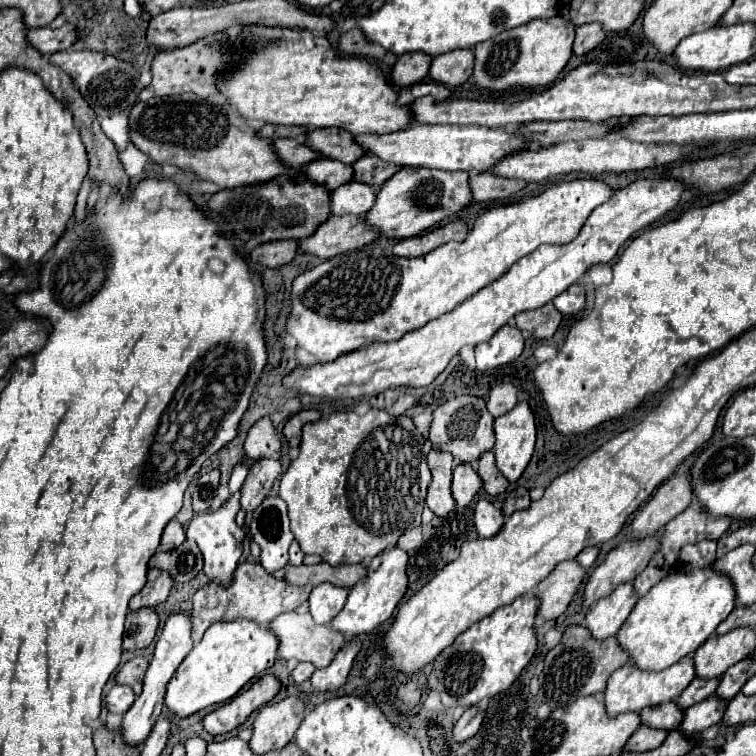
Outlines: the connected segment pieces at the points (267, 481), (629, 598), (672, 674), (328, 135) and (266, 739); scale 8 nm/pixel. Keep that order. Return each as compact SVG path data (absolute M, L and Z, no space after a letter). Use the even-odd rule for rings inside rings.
M279 458L257 460L249 470L245 484L241 486L241 494L243 494L241 508L245 512L253 512L261 504L261 500L269 494L273 482L279 478L279 474L281 474Z
M623 582L589 610L585 618L585 626L599 640L615 636L617 630L627 620L627 616L631 614L637 600L639 598L637 592L633 592L633 582Z
M687 656L681 660L681 664L673 664L673 668L661 670L661 672L641 672L635 664L627 662L619 670L615 670L609 678L607 690L605 690L605 706L609 716L623 714L623 712L641 712L645 706L657 706L669 700L675 700L695 678L695 664L693 658Z
M343 128L313 130L307 134L307 144L323 156L339 160L343 164L353 164L353 160L359 160L363 154L367 154L361 152L357 144L353 144L353 134L345 132Z
M297 696L281 702L271 702L259 710L253 724L253 738L249 742L255 754L265 754L289 744L303 720L305 704Z

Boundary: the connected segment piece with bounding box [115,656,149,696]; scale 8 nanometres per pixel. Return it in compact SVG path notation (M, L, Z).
M141 656L129 660L115 676L115 680L119 684L129 684L133 688L133 692L139 696L141 694L141 686L143 686L143 676L145 676L145 670L147 670L149 662Z

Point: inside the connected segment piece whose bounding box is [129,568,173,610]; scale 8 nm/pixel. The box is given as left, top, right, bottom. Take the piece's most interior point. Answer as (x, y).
(156, 590)

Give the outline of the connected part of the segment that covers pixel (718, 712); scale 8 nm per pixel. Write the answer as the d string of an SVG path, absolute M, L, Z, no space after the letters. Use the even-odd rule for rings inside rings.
M711 696L709 700L703 700L701 704L695 704L693 708L685 710L685 718L681 722L681 732L685 736L697 736L705 728L717 724L727 708L727 700L719 696Z

